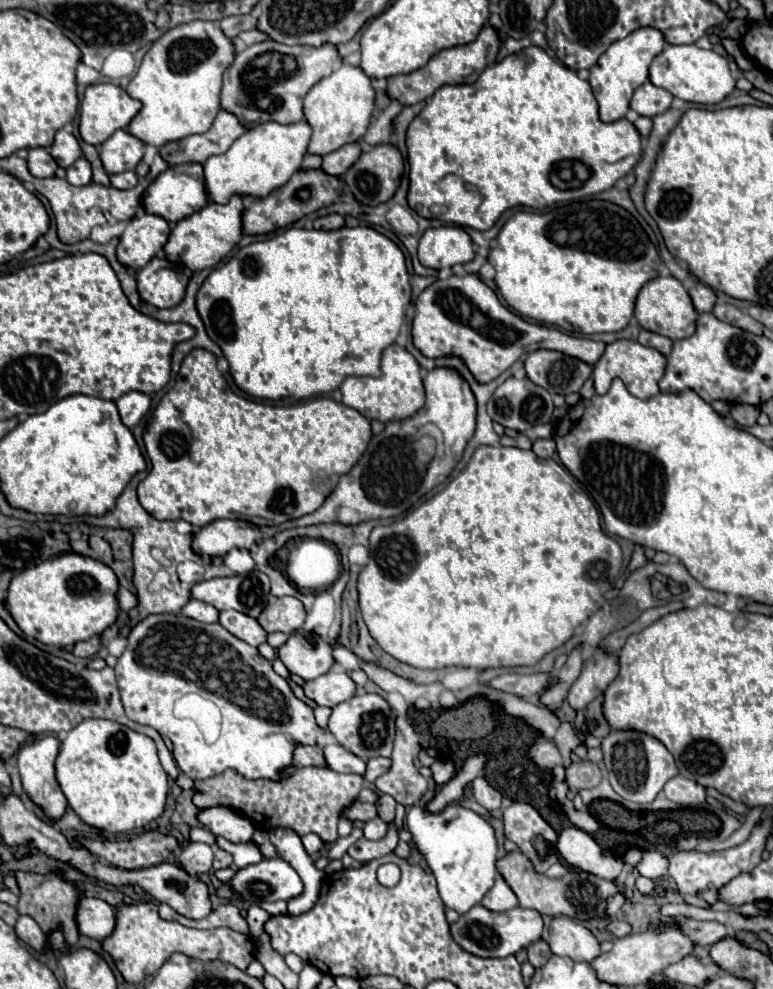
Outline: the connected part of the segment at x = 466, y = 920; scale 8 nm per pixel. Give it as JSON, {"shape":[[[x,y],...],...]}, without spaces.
{"shape":[[[474,906],[470,912],[462,914],[456,924],[450,926],[452,938],[470,954],[482,956],[482,958],[504,958],[512,956],[528,946],[532,946],[536,940],[542,938],[544,930],[544,916],[530,908],[512,908],[508,912],[492,912],[484,906]]]}

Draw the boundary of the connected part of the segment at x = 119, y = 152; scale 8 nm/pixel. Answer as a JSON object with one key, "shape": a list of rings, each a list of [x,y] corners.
{"shape":[[[116,130],[102,146],[100,146],[100,160],[108,174],[118,174],[126,170],[134,170],[136,164],[142,160],[144,144],[130,136],[126,130]]]}

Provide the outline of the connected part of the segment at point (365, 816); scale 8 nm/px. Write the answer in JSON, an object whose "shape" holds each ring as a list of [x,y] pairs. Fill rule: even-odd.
{"shape":[[[354,802],[344,810],[344,816],[350,818],[352,822],[368,822],[372,818],[376,818],[376,806],[374,804],[364,804],[364,802]]]}

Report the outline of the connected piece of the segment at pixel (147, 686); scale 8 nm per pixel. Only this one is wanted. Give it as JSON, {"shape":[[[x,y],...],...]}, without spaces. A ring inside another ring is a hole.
{"shape":[[[152,614],[152,616],[144,618],[144,620],[140,620],[140,622],[130,630],[130,634],[128,634],[128,646],[126,646],[124,654],[118,658],[118,664],[116,664],[114,670],[116,670],[118,690],[120,690],[120,696],[122,696],[122,704],[124,704],[126,716],[128,716],[130,720],[138,722],[138,724],[152,726],[152,728],[158,730],[162,736],[168,736],[168,738],[172,740],[172,744],[174,744],[172,756],[174,756],[178,768],[180,768],[186,776],[190,776],[192,780],[212,778],[212,776],[220,774],[220,772],[226,770],[226,768],[234,768],[236,772],[240,772],[240,774],[246,776],[246,778],[272,778],[272,780],[278,780],[278,778],[280,778],[280,772],[282,772],[286,766],[292,764],[294,744],[316,744],[316,734],[320,732],[320,728],[316,726],[312,708],[308,708],[302,700],[298,700],[298,698],[292,694],[288,682],[286,682],[284,678],[280,678],[280,676],[272,670],[272,664],[270,664],[266,658],[262,658],[254,646],[238,640],[234,634],[230,634],[228,630],[224,630],[224,628],[222,628],[220,624],[216,624],[216,622],[214,622],[214,624],[204,624],[204,622],[198,622],[198,620],[192,620],[192,618],[186,618],[186,616],[176,616],[176,614]]]}

